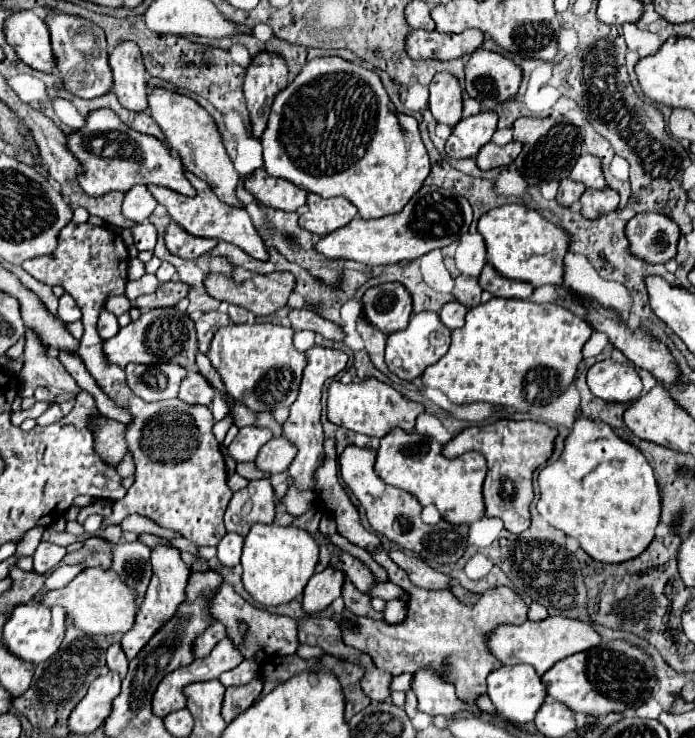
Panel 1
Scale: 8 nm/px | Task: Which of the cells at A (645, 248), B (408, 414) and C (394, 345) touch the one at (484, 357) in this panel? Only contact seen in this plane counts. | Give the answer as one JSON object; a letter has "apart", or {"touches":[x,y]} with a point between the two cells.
{"A":"apart","B":"apart","C":{"touches":[441,357]}}

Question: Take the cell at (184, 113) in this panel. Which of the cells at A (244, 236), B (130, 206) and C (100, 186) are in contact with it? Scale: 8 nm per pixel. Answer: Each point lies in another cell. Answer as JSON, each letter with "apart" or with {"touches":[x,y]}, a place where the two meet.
{"A":{"touches":[212,190]},"B":"apart","C":{"touches":[181,163]}}

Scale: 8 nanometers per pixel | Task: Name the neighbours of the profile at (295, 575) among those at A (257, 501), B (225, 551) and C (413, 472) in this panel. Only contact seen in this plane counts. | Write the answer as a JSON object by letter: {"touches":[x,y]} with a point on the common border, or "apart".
{"A":{"touches":[256,524]},"B":{"touches":[241,550]},"C":"apart"}

